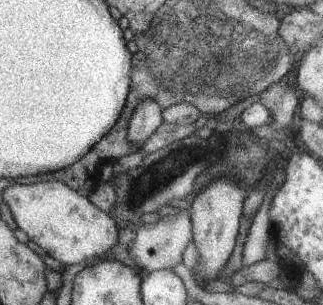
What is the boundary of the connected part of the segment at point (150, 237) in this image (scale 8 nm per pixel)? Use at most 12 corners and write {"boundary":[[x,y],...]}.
{"boundary":[[189,209],[141,224],[129,253],[145,273],[172,269],[192,240]]}

